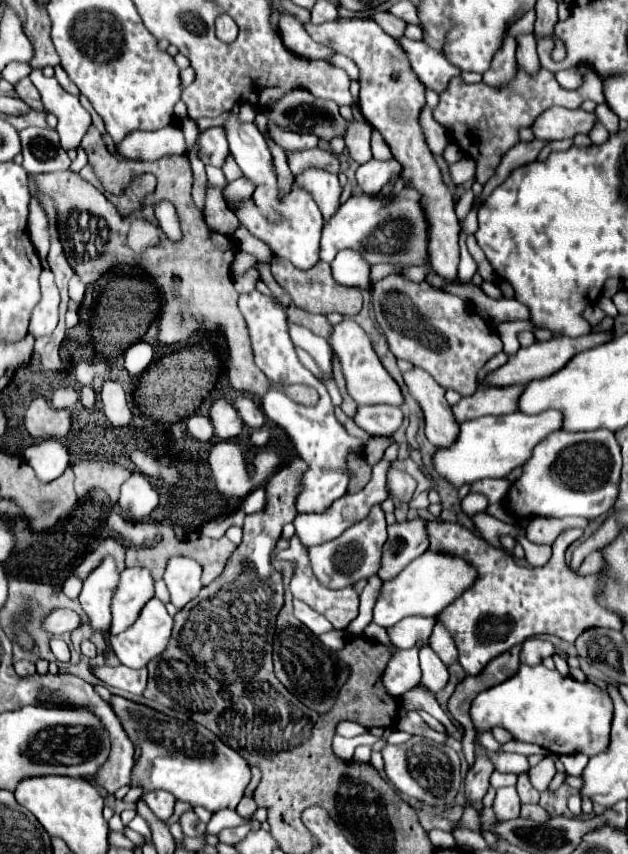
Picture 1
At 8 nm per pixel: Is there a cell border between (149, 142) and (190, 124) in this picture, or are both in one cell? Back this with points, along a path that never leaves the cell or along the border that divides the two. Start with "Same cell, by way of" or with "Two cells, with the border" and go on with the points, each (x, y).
Two cells, with the border (179, 124), (186, 139), (187, 155)

